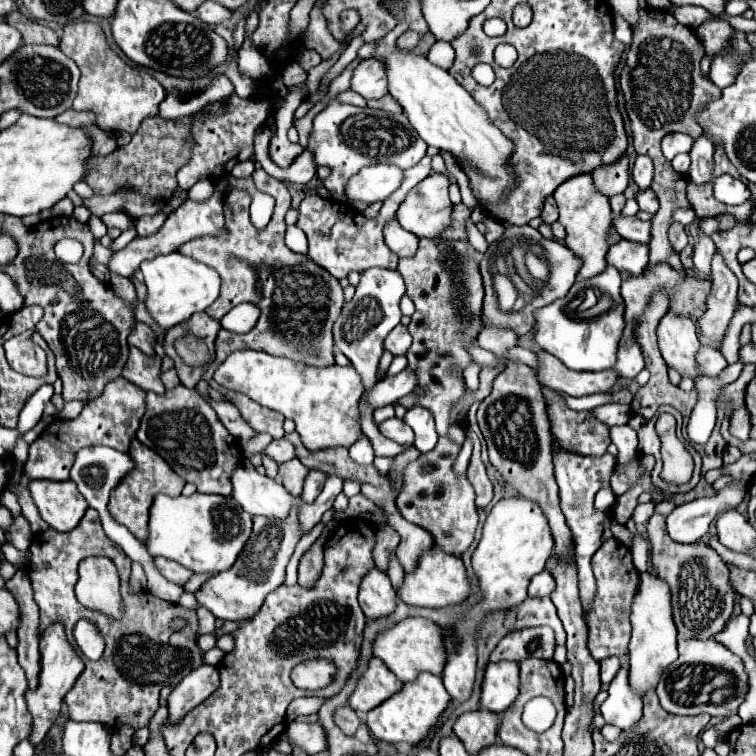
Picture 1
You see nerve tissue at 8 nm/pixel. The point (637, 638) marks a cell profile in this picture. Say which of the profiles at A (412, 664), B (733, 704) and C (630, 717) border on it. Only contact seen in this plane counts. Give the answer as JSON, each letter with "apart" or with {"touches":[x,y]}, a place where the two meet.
{"A":"apart","B":{"touches":[669,664]},"C":{"touches":[629,679]}}

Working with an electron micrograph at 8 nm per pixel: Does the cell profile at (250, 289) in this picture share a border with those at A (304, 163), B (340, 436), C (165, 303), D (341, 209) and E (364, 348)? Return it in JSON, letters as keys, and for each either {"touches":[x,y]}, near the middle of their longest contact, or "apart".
{"A":{"touches":[270,175]},"B":{"touches":[268,354]},"C":{"touches":[208,266]},"D":{"touches":[322,266]},"E":{"touches":[333,326]}}

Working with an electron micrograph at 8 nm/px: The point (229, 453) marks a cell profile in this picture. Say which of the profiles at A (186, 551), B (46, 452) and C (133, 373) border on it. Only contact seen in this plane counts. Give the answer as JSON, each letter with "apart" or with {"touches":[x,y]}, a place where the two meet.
{"A":{"touches":[206,493]},"B":{"touches":[142,415]},"C":{"touches":[156,392]}}

